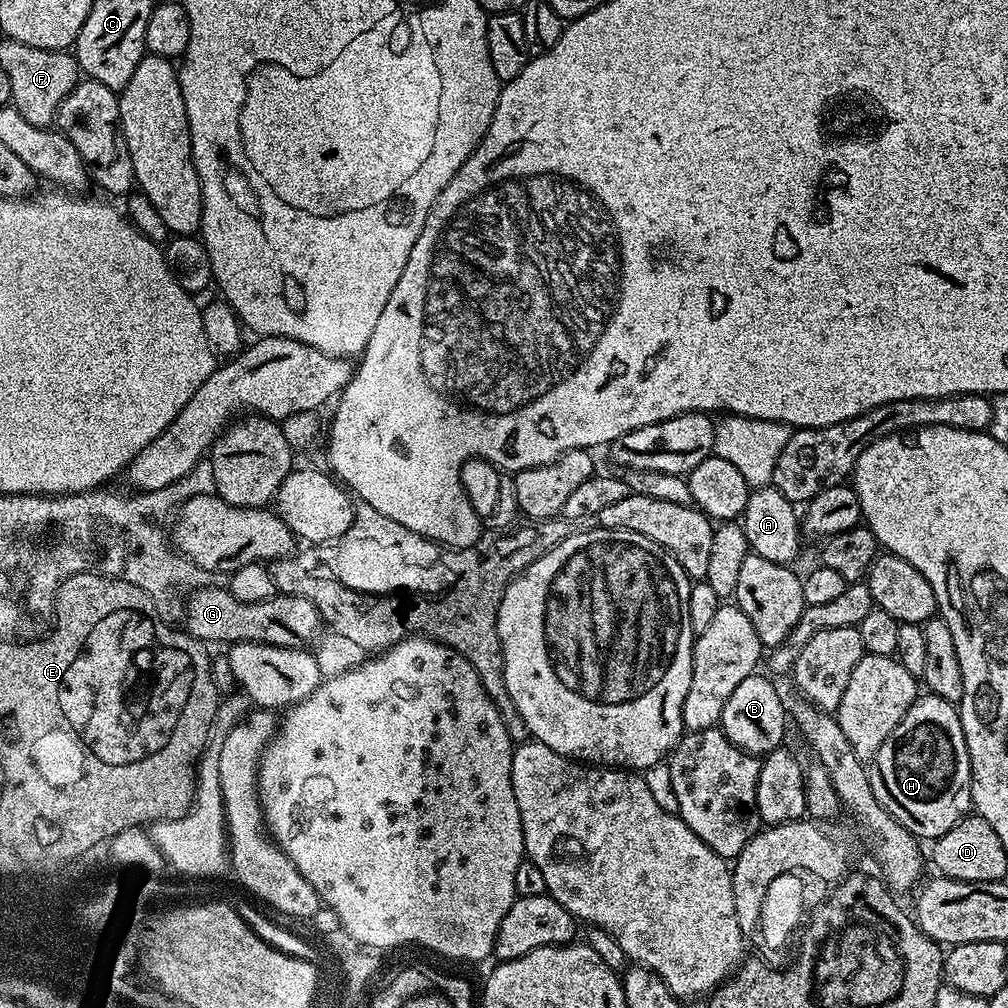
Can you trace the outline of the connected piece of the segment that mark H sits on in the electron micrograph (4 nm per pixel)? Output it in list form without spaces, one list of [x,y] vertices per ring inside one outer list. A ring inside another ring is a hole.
[[[931,694],[917,695],[915,702],[910,706],[910,710],[906,710],[906,714],[902,718],[902,722],[898,722],[898,726],[894,726],[894,730],[890,734],[890,738],[886,738],[886,742],[882,742],[882,746],[878,750],[878,754],[870,761],[870,775],[872,778],[872,789],[874,790],[874,798],[878,798],[878,802],[884,809],[894,817],[906,830],[910,830],[912,835],[924,842],[935,842],[942,834],[946,834],[965,816],[973,811],[972,807],[972,763],[970,762],[970,754],[966,746],[966,734],[962,730],[962,722],[960,721],[960,713],[957,705],[946,702],[942,698]]]

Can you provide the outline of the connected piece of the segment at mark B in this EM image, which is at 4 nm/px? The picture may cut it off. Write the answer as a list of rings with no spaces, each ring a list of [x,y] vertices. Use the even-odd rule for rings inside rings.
[[[753,674],[742,678],[742,682],[738,682],[734,694],[730,694],[730,698],[726,698],[726,706],[722,706],[722,714],[720,715],[719,727],[726,734],[726,738],[730,740],[732,745],[738,750],[748,752],[757,758],[763,758],[768,753],[773,752],[775,748],[781,747],[784,741],[784,720],[786,724],[786,704],[784,708],[784,700],[780,697],[780,692],[776,689],[776,684],[767,675]]]

